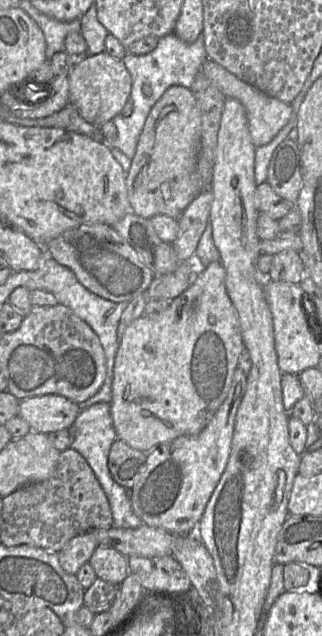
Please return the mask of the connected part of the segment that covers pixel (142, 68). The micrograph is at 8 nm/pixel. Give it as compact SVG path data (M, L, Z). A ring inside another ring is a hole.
M203 31L193 43L183 42L174 34L169 34L159 38L157 47L149 54L137 56L127 53L123 62L132 79L130 98L133 102L133 112L129 117L123 117L119 114L113 119L117 128L117 137L115 140L108 142L109 149L110 147L116 147L132 160L145 122L153 106L172 86L190 88L206 59L208 57L204 46Z

